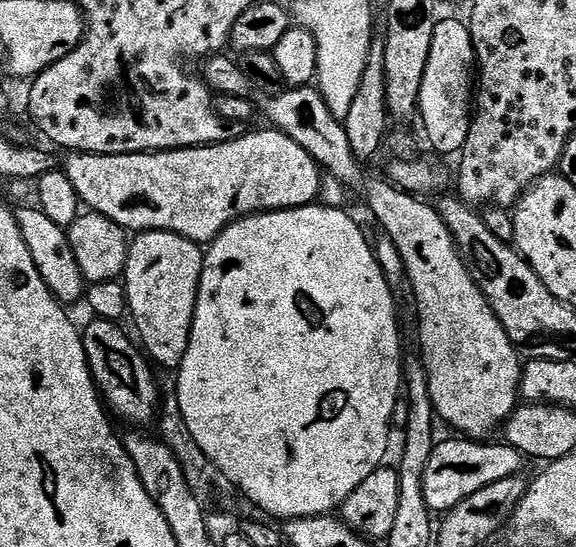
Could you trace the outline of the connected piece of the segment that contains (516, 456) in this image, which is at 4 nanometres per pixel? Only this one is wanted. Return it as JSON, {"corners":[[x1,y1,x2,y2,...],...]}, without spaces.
{"corners":[[452,436,449,442,437,441,430,452,430,460,426,460,425,475,422,476,422,492,425,493,426,504,433,512,447,512,462,504,466,496,474,496,478,488,486,488,486,484,495,484,498,480,506,480,506,476,514,476,525,468,526,459,513,446,492,440,469,440,464,436]]}

